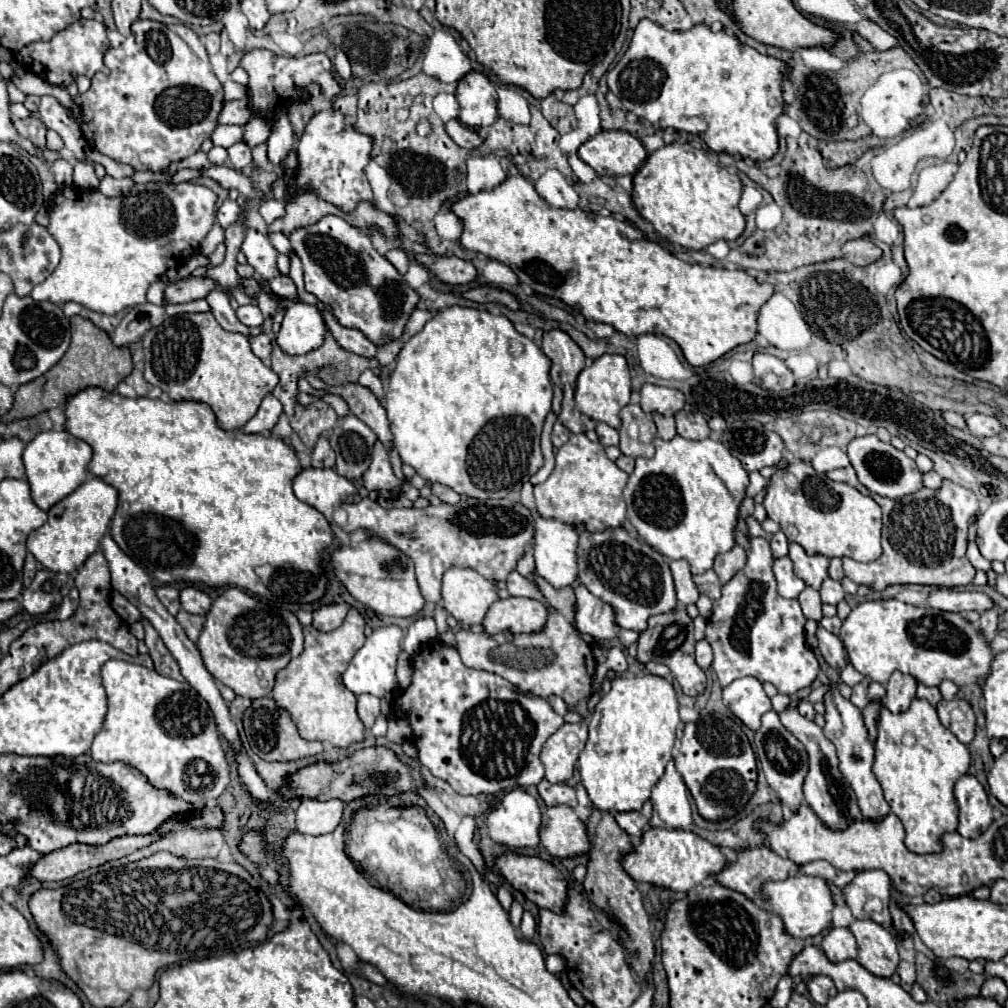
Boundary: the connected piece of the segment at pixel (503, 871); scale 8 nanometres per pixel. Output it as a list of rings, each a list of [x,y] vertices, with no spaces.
[[[504,852],[502,856],[496,858],[494,870],[504,876],[512,888],[520,890],[528,900],[532,900],[540,908],[548,908],[552,912],[562,912],[564,902],[566,902],[566,882],[562,874],[546,860],[538,856],[524,856],[524,854],[514,854],[514,852]]]

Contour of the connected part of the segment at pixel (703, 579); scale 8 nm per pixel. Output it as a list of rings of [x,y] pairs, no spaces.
[[[706,570],[704,574],[696,574],[694,576],[694,584],[698,586],[698,590],[704,596],[708,596],[712,600],[716,600],[720,596],[720,586],[722,584],[720,584],[720,580],[718,580],[718,576],[716,576],[714,570]]]

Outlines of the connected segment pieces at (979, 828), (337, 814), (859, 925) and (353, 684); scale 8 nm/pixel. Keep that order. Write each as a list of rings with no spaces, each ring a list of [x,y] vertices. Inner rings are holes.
[[[966,774],[954,786],[958,804],[958,834],[964,838],[978,838],[992,822],[992,806],[982,784]]]
[[[302,800],[296,810],[296,830],[300,834],[328,834],[342,820],[342,800]]]
[[[870,918],[852,922],[850,930],[858,942],[856,960],[874,976],[890,978],[900,962],[896,938]]]
[[[386,626],[372,632],[370,638],[366,638],[366,644],[356,652],[352,662],[348,664],[348,670],[344,672],[344,686],[358,694],[372,694],[378,698],[390,698],[398,690],[396,680],[396,658],[400,654],[400,638],[402,630],[398,626]]]

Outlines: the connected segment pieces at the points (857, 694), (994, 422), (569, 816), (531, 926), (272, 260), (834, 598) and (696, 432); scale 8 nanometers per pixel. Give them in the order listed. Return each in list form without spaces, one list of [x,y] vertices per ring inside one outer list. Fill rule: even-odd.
[[[856,684],[856,686],[852,688],[850,700],[852,700],[852,704],[856,704],[858,708],[866,708],[866,704],[868,704],[868,700],[866,700],[866,688],[864,688],[862,684]]]
[[[980,412],[970,414],[966,418],[966,424],[968,424],[968,430],[974,436],[978,436],[978,438],[994,436],[994,434],[998,434],[1004,428],[996,416],[986,416],[986,414],[980,414]]]
[[[570,806],[550,808],[550,820],[540,830],[540,844],[558,858],[570,858],[590,850],[584,822]]]
[[[524,912],[522,924],[520,924],[520,932],[522,932],[522,936],[526,940],[530,940],[534,936],[534,932],[536,932],[536,920],[534,920],[534,916],[530,912]]]
[[[248,228],[244,234],[244,242],[242,242],[242,252],[246,254],[248,264],[254,268],[254,274],[262,280],[270,280],[280,276],[280,270],[276,266],[276,250],[270,244],[270,240],[260,234],[254,228]]]
[[[828,576],[828,578],[824,578],[824,582],[822,582],[820,596],[822,596],[822,602],[836,606],[836,604],[844,598],[844,588],[842,588],[840,582],[834,582],[834,580]]]
[[[680,410],[676,416],[676,430],[682,438],[690,438],[690,440],[704,440],[704,438],[710,438],[712,436],[712,430],[708,428],[706,420],[696,416],[694,420],[688,420],[686,418],[686,412]]]

